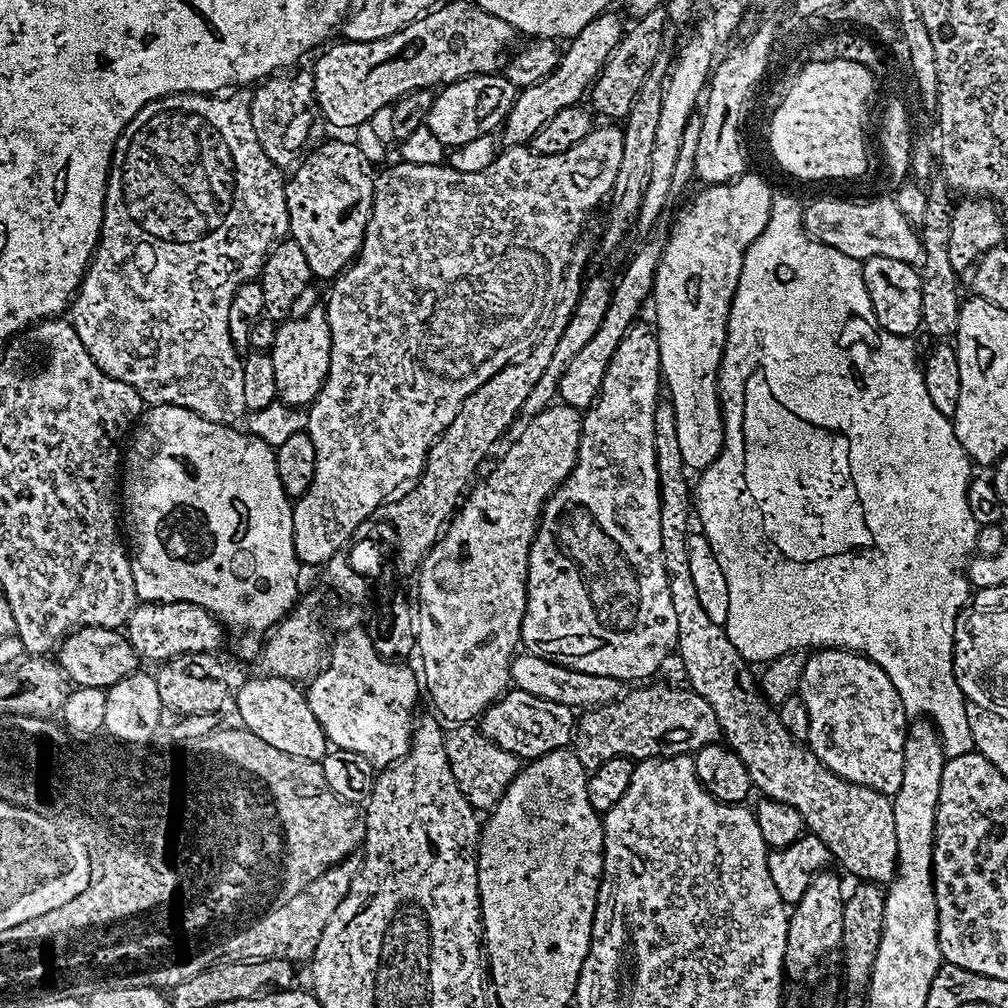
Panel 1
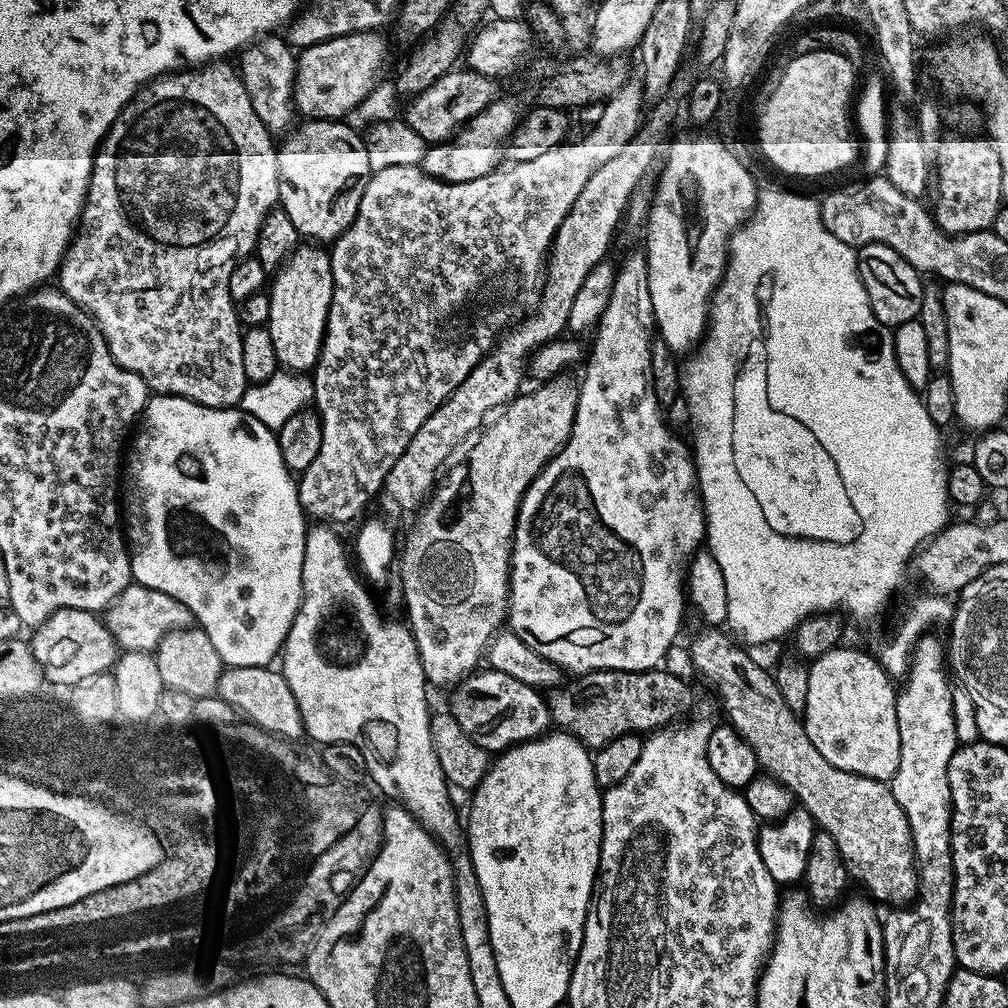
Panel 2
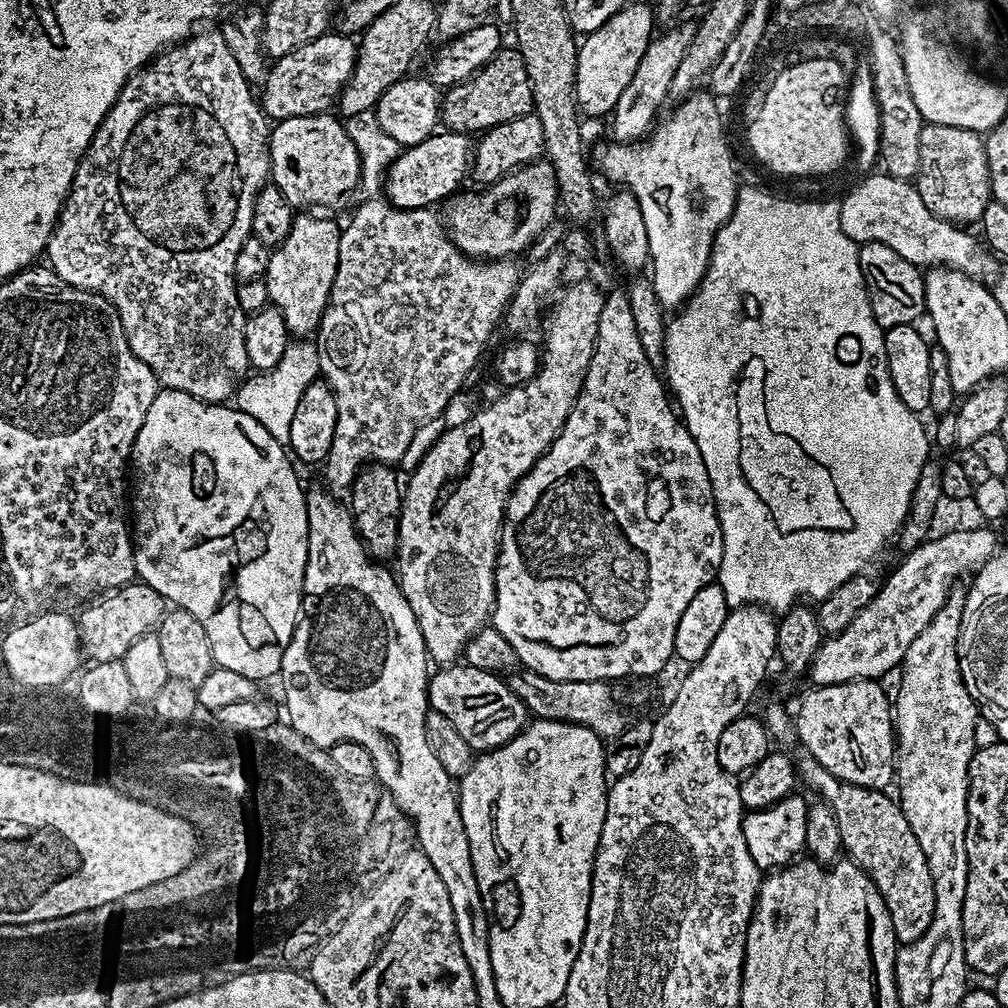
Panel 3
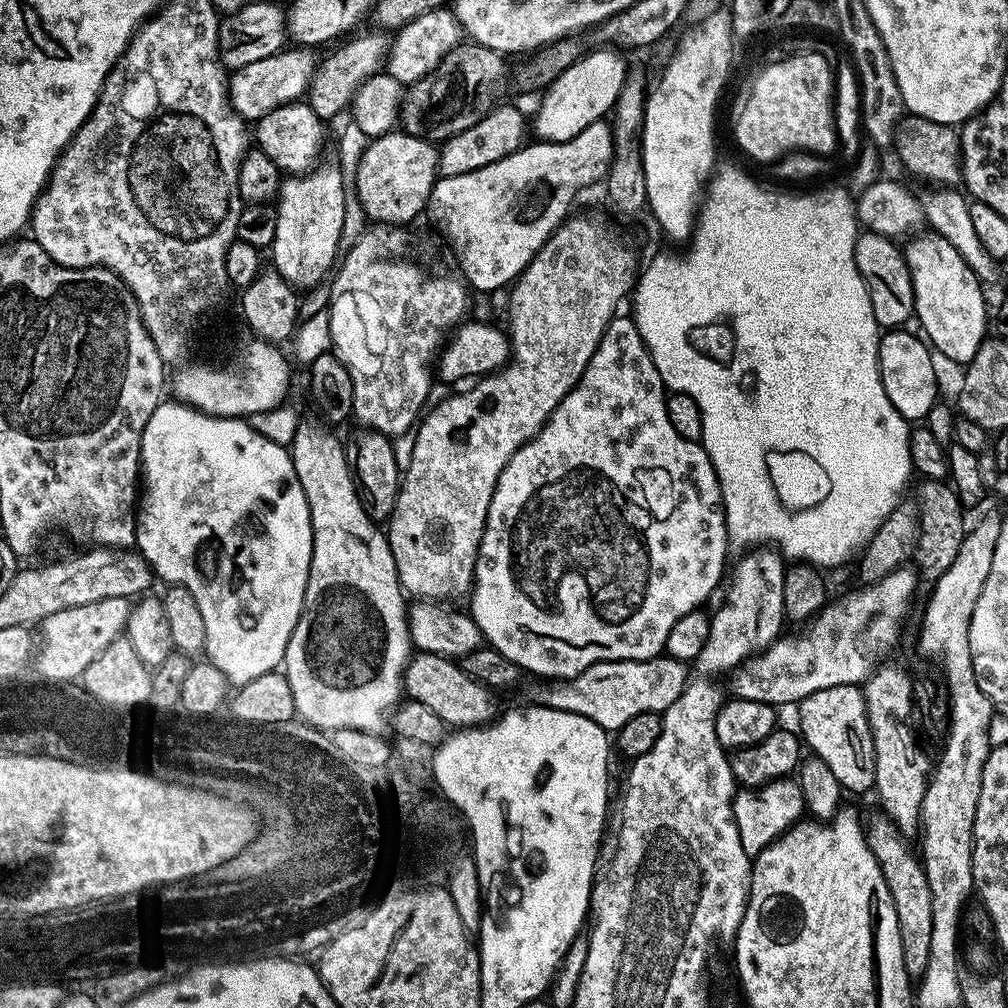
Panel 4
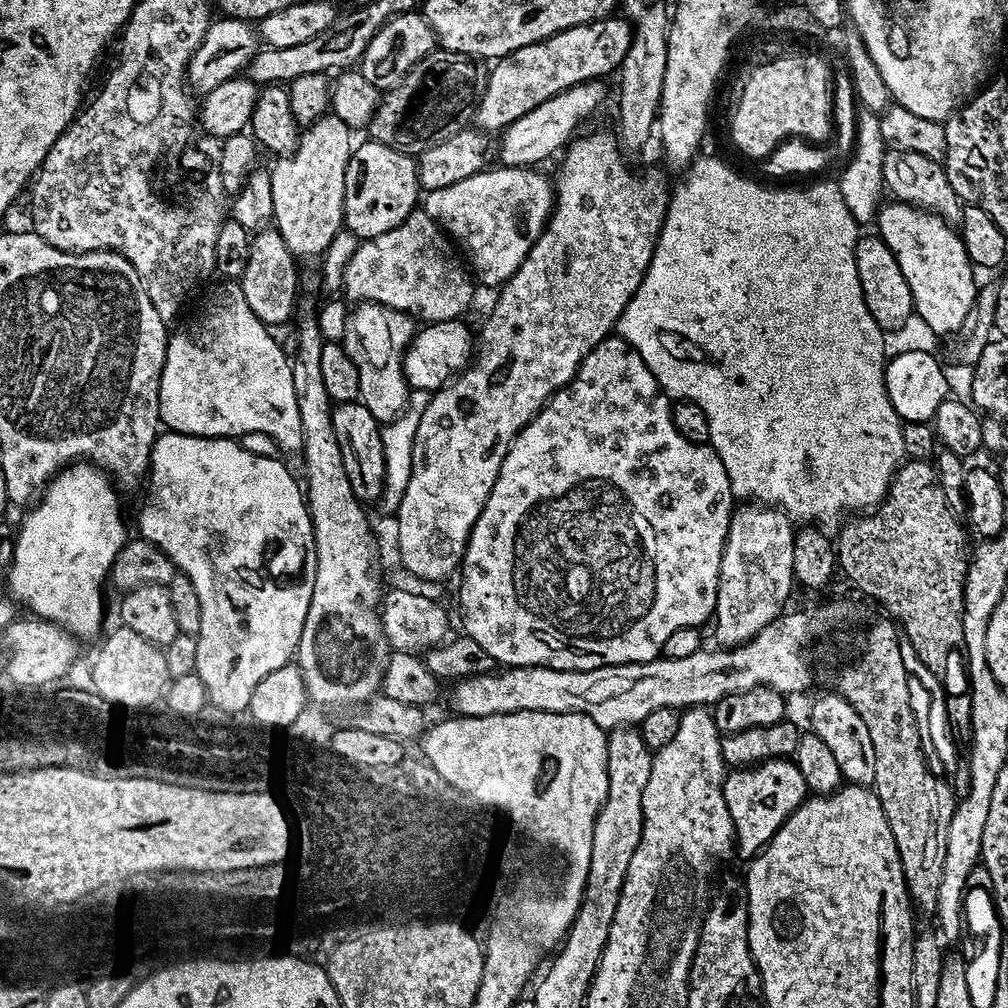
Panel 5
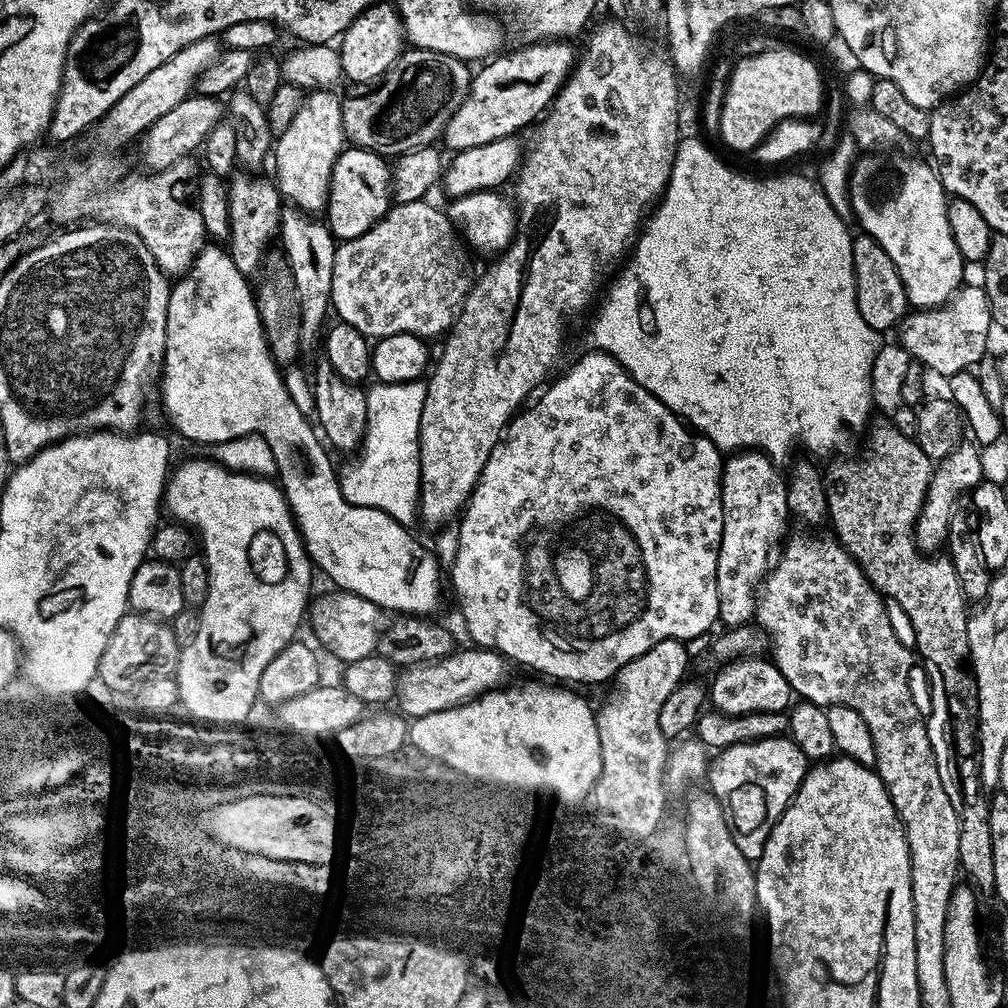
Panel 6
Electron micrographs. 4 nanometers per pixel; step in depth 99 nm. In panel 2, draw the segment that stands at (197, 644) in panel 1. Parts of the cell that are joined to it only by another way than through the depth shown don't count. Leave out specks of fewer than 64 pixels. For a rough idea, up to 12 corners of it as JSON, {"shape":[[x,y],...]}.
{"shape":[[132,582],[104,621],[123,651],[152,652],[195,616]]}

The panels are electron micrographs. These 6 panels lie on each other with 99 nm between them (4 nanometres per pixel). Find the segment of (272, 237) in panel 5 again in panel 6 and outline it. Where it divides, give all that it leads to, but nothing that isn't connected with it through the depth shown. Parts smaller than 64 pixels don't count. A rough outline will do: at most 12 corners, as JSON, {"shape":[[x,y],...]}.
{"shape":[[256,174],[227,181],[226,251],[246,277],[280,230],[282,197]]}

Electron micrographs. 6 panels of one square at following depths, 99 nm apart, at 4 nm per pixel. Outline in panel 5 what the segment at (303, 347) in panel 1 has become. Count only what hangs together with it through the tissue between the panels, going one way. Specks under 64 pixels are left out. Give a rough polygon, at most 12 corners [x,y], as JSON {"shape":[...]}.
{"shape":[[334,114],[271,165],[274,227],[319,257],[344,223],[353,133]]}

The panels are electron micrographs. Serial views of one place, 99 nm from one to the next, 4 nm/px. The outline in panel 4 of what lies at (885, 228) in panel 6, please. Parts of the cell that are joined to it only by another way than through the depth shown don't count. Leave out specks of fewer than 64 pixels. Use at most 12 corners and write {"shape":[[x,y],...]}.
{"shape":[[946,238],[903,249],[915,319],[967,366],[986,341],[979,277]]}

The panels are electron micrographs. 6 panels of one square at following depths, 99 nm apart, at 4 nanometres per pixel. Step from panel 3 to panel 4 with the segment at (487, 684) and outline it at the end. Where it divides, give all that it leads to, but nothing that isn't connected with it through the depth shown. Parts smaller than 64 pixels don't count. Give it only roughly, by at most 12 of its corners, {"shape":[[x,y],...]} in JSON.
{"shape":[[417,651],[407,699],[456,730],[498,716],[497,693],[447,656]]}

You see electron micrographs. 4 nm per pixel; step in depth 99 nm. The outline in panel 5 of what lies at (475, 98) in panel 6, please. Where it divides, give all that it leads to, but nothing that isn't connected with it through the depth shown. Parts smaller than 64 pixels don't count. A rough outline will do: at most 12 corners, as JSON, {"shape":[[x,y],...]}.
{"shape":[[625,17],[575,24],[499,57],[475,127],[499,133],[550,97],[617,71]]}

